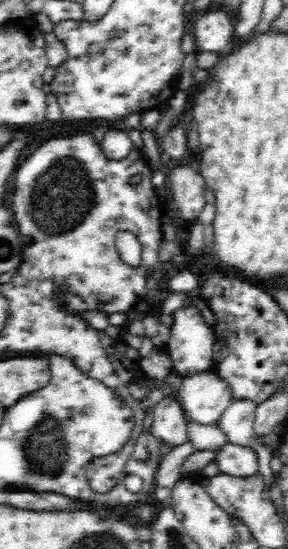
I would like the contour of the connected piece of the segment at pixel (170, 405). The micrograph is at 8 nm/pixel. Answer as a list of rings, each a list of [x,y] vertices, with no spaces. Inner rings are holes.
[[[166,391],[166,395],[157,402],[153,414],[150,433],[153,437],[157,437],[166,449],[179,446],[189,440],[185,413],[169,391]]]

